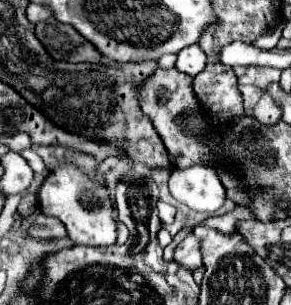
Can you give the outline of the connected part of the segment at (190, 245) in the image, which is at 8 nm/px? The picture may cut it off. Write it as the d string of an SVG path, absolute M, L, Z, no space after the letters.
M192 233L176 247L174 261L178 265L190 269L192 273L202 267L202 253L200 253L200 247L198 247L198 239L194 239Z

